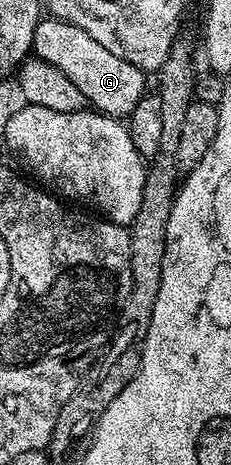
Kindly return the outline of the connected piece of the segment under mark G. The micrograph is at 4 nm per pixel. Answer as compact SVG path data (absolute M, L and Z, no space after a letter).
M42 19L35 27L32 52L40 60L59 67L59 71L63 71L63 75L67 75L67 79L79 87L86 102L96 112L106 113L108 117L128 118L129 113L135 111L139 99L147 96L147 74L143 70L135 67L135 63L127 63L127 59L119 59L119 55L111 55L111 51L95 43L87 31L68 25L65 21Z

